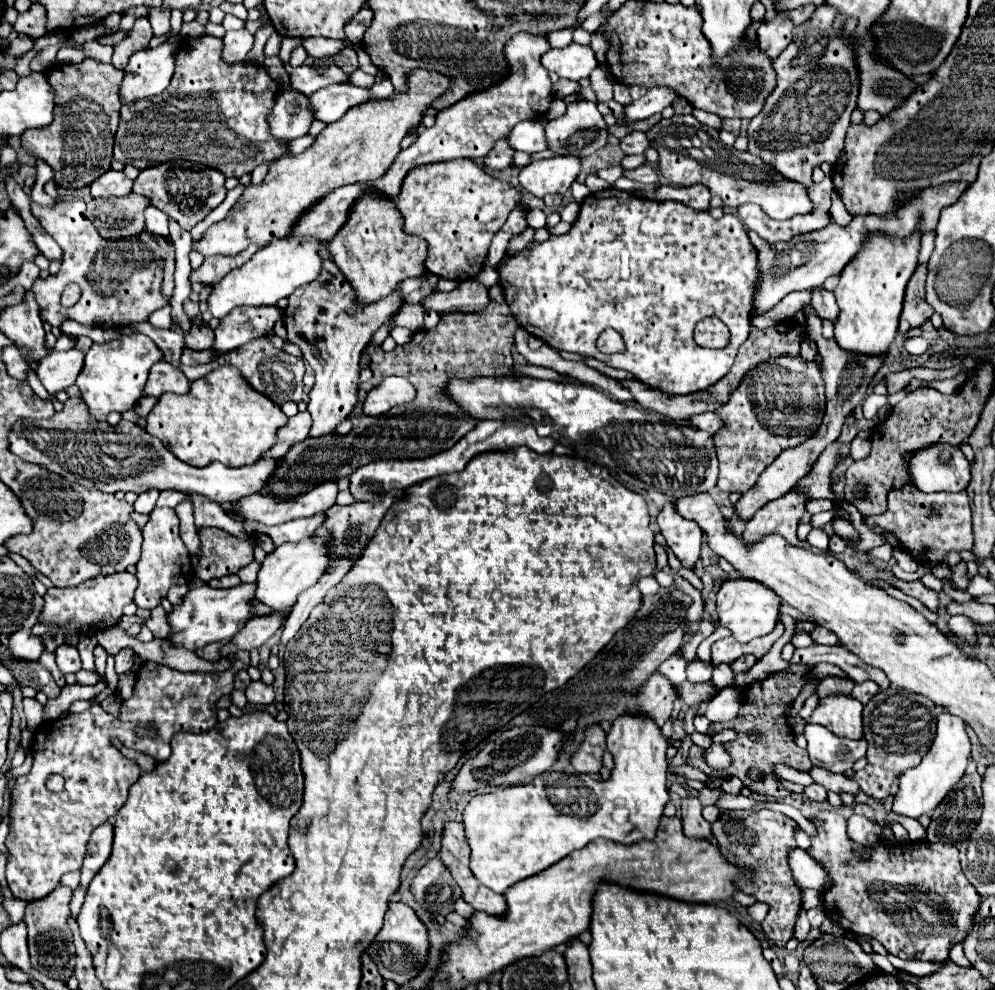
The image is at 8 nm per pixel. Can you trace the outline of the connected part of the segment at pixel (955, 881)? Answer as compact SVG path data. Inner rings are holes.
M831 810L821 812L813 824L817 832L811 836L807 854L813 856L831 878L831 886L823 892L823 908L831 922L839 924L847 932L865 934L879 940L887 952L903 960L913 960L913 952L921 952L917 960L945 960L949 948L963 940L965 928L969 928L973 912L977 910L979 894L965 878L959 864L959 850L955 846L929 842L885 844L883 840L877 840L873 846L863 846L847 836L847 820ZM855 852L867 854L869 860L857 858ZM935 894L939 896L939 908L935 906Z

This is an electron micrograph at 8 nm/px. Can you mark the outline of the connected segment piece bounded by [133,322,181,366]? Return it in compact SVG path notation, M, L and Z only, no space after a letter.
M143 322L143 324L133 324L135 330L147 334L153 338L153 342L159 346L159 350L163 352L163 358L173 364L179 366L179 338L181 334L177 330L157 330L151 324Z

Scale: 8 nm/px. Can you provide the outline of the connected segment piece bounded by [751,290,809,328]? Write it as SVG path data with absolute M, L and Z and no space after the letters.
M809 290L793 292L793 294L785 296L777 306L773 306L769 312L753 318L751 324L757 326L757 328L767 328L767 326L773 326L773 324L791 320L793 314L797 312L797 308L803 308L805 304L809 304Z

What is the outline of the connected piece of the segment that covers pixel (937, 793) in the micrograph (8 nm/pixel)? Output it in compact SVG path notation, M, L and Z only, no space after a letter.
M943 710L937 716L937 736L929 752L923 756L919 766L901 774L899 792L895 794L893 810L911 818L919 818L921 814L931 812L945 798L949 788L953 788L953 784L957 784L957 780L965 774L969 756L971 756L971 740L967 734L965 720Z

